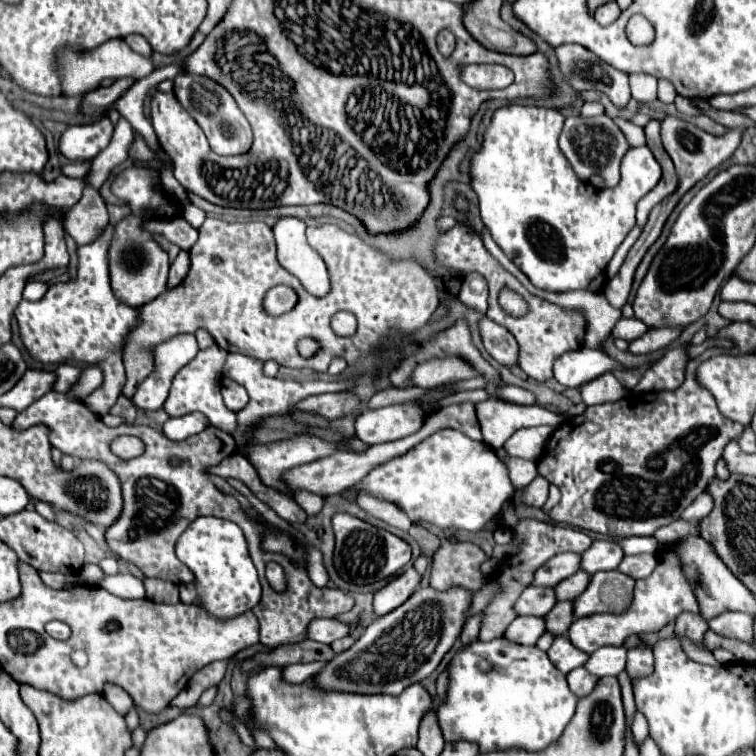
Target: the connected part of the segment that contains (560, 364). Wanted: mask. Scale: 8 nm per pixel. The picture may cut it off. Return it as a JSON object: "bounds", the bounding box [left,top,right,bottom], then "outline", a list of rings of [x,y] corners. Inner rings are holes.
{"bounds":[553,347,627,387],"outline":[[[581,347],[571,353],[563,353],[553,367],[555,379],[565,387],[581,387],[607,371],[625,371],[627,367],[611,359],[599,349]]]}

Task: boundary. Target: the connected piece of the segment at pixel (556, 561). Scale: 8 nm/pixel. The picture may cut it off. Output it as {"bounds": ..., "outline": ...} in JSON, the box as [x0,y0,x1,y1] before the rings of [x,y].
{"bounds":[533,551,581,587],"outline":[[[573,551],[559,553],[551,561],[547,561],[543,567],[539,567],[539,571],[535,573],[533,585],[555,587],[559,581],[563,581],[563,579],[571,577],[573,573],[577,573],[579,567],[581,567],[581,555],[577,555]]]}

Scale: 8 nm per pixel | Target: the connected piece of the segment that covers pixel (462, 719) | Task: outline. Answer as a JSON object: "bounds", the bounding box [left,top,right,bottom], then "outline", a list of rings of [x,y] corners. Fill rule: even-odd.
{"bounds":[437,637,577,753],"outline":[[[505,637],[493,641],[473,641],[455,653],[449,663],[449,687],[445,699],[437,705],[437,721],[445,741],[473,741],[481,753],[487,751],[541,751],[557,741],[565,725],[571,721],[577,697],[567,687],[565,675],[549,661],[547,653],[535,645],[519,645]]]}

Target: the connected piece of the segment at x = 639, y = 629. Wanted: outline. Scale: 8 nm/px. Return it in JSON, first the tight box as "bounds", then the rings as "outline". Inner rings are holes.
{"bounds":[569,543,699,653],"outline":[[[669,543],[659,553],[657,569],[649,577],[639,579],[635,583],[633,603],[623,613],[595,613],[595,615],[579,617],[569,627],[569,639],[575,647],[579,647],[585,653],[593,653],[593,651],[597,651],[599,647],[605,647],[605,645],[619,647],[619,645],[625,643],[625,639],[629,635],[645,637],[645,635],[661,631],[667,623],[675,621],[685,611],[699,613],[699,603],[697,603],[691,581],[685,577],[683,569],[681,569],[681,561],[679,561],[679,555],[677,555],[677,545]]]}

